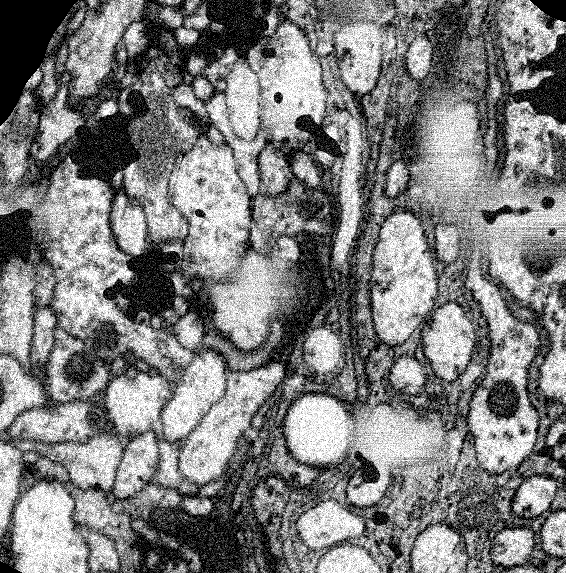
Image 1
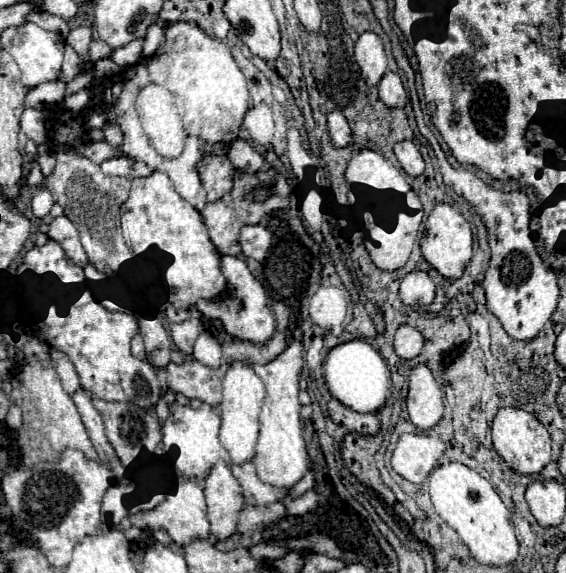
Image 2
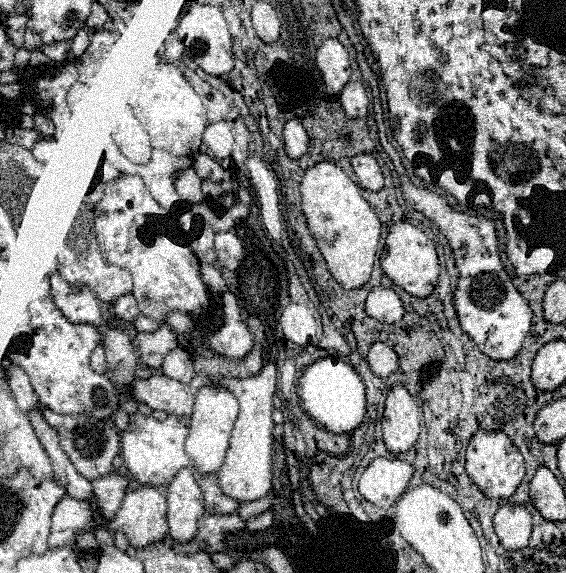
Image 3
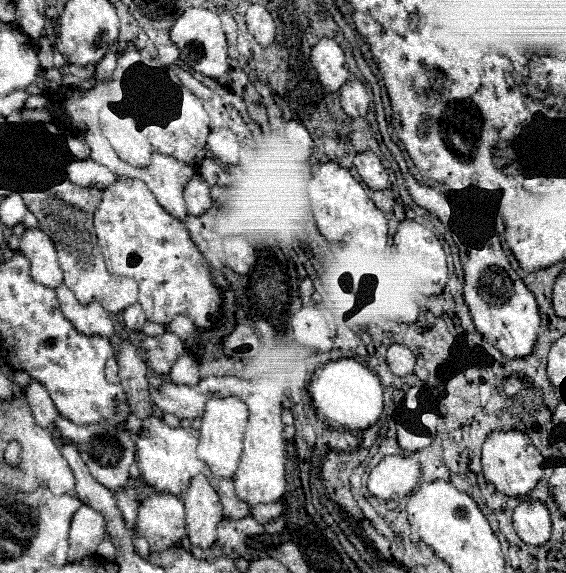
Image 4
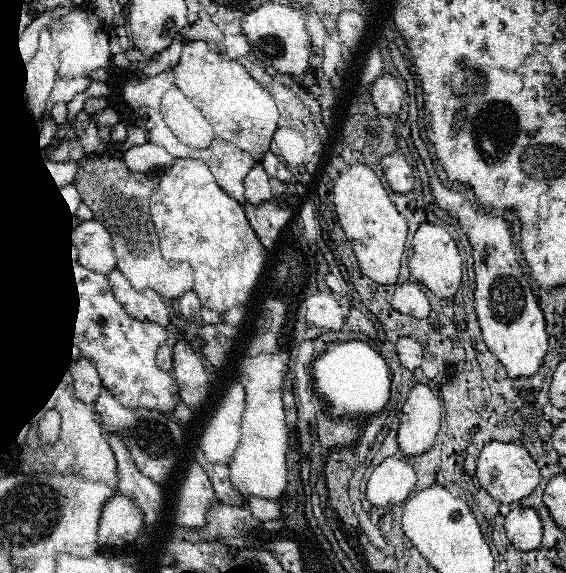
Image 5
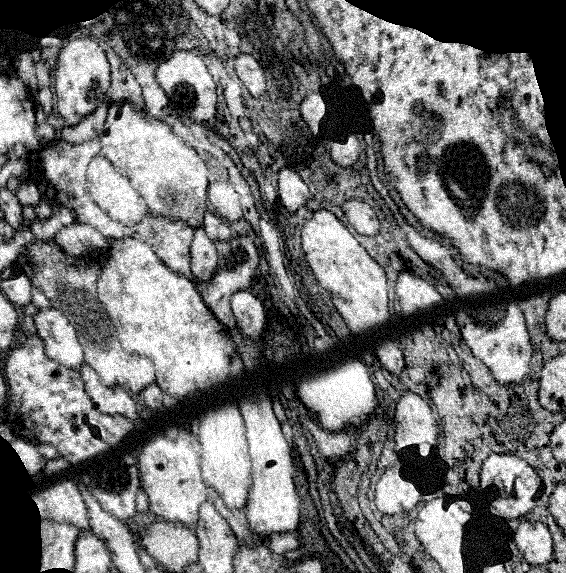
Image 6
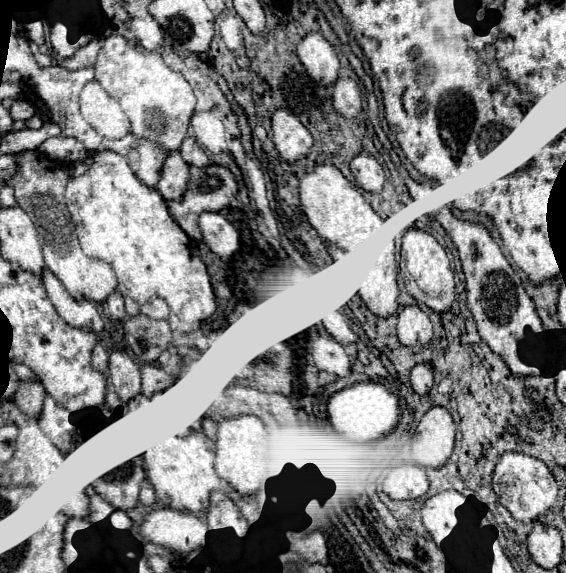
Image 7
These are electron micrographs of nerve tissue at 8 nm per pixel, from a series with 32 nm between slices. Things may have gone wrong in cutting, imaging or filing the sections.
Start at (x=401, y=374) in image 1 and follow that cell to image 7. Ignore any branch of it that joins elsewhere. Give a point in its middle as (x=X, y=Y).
(x=414, y=328)

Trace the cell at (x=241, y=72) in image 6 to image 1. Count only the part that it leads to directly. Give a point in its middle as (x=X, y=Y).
(x=419, y=56)

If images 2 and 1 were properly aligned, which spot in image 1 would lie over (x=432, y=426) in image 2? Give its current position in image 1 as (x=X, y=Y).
(x=361, y=508)

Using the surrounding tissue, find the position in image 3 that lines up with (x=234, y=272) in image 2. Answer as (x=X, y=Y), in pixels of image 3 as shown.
(x=211, y=281)

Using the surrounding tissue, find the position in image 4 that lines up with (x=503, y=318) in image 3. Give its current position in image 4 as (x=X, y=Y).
(x=515, y=312)

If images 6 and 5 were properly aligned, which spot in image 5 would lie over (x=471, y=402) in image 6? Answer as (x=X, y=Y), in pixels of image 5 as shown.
(x=479, y=396)

